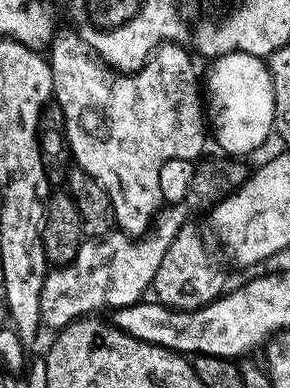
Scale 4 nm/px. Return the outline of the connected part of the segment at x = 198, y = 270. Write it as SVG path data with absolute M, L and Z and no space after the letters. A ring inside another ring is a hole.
M186 222L175 234L167 254L163 254L163 262L159 262L159 270L155 270L151 289L156 303L166 304L168 308L190 312L207 306L212 300L226 291L225 272L217 261L217 256L209 252L205 240L193 222Z

